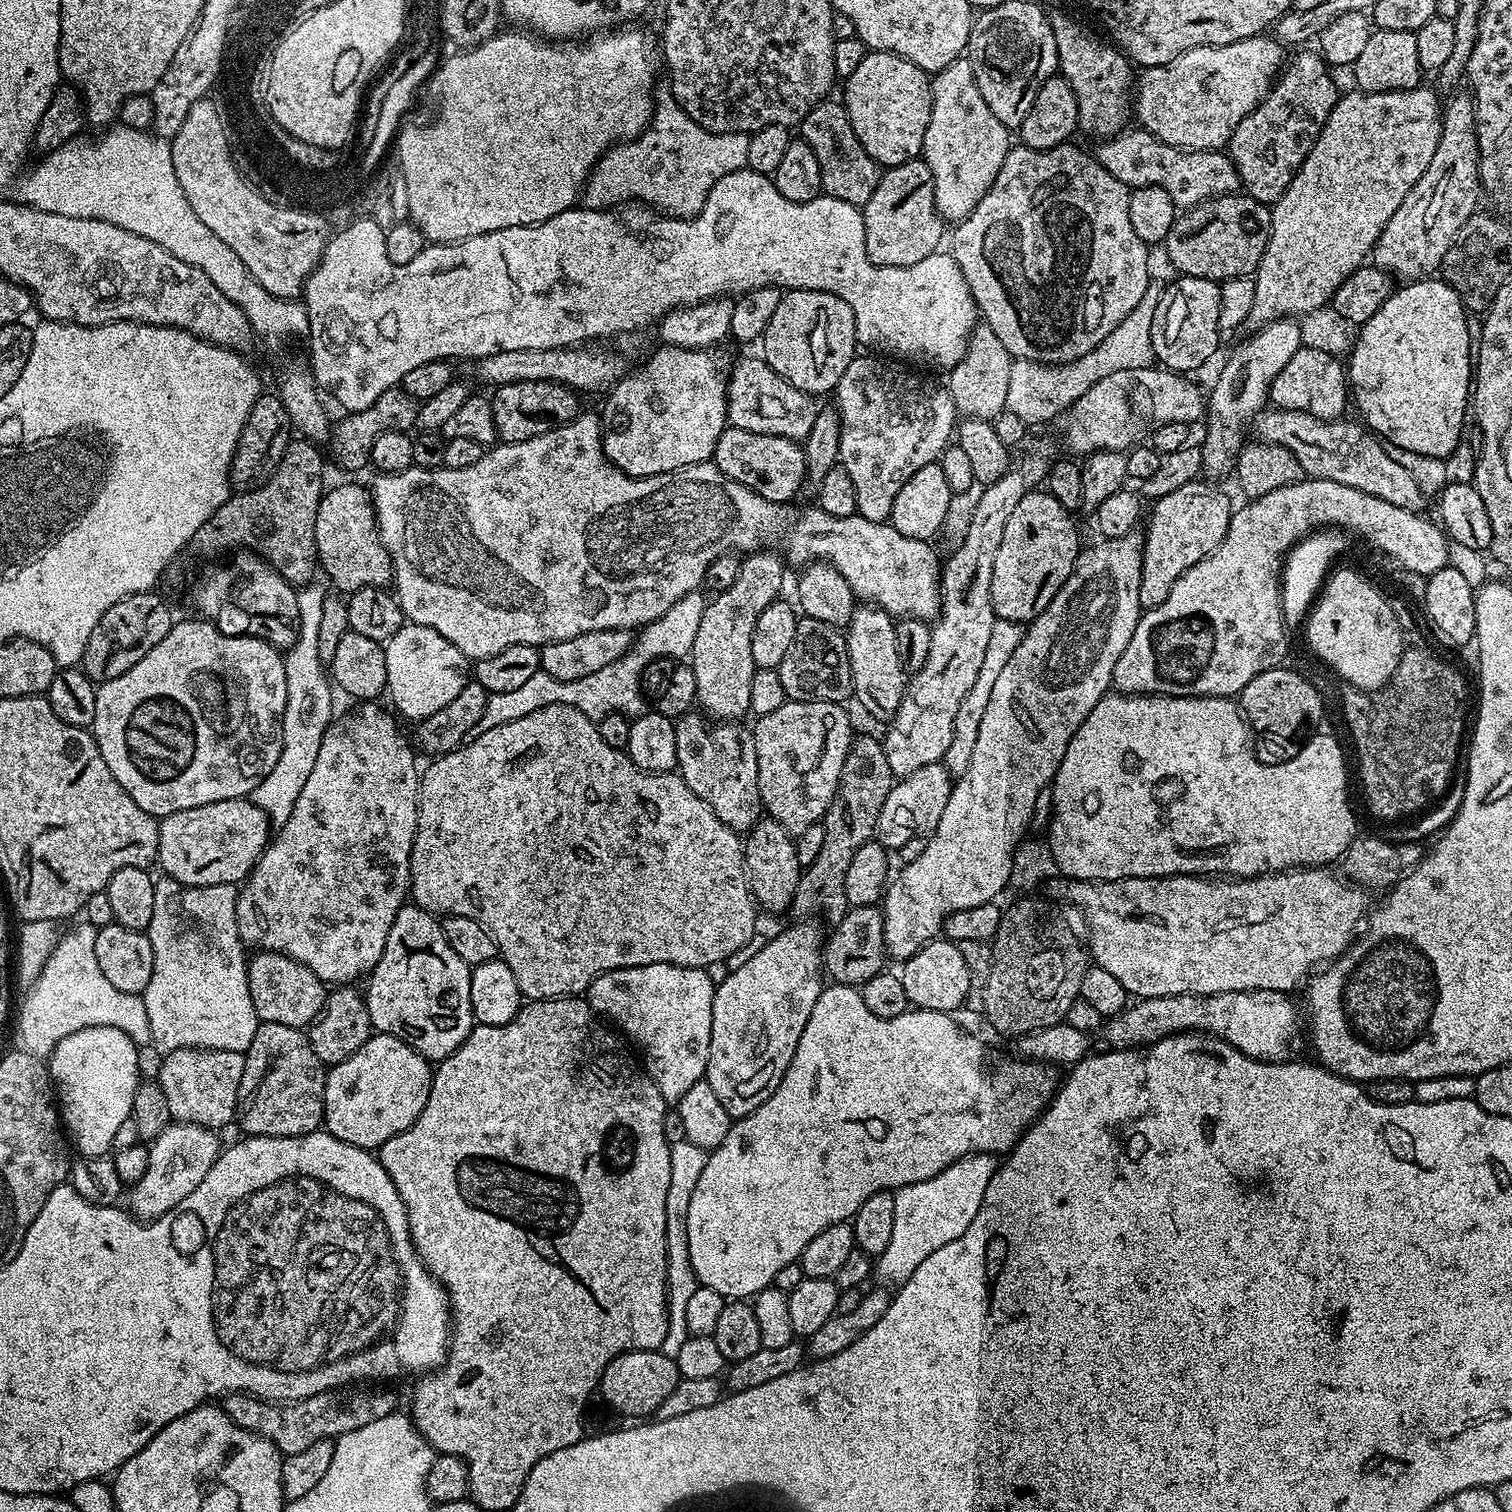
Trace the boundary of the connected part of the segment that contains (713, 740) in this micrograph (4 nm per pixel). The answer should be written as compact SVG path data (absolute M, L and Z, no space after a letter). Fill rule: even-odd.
M696 710L685 712L675 721L675 726L678 774L686 786L690 786L690 790L694 790L694 794L714 810L723 824L733 828L737 834L746 834L762 818L758 754L754 750L752 728L743 728L745 725L740 722L709 722Z

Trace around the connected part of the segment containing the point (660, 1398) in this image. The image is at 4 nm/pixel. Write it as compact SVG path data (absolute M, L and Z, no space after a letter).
M633 1350L618 1354L618 1358L614 1358L602 1374L598 1385L599 1395L621 1417L651 1417L658 1410L658 1406L666 1402L666 1398L674 1391L674 1386L678 1386L682 1379L675 1359L666 1353L664 1350Z

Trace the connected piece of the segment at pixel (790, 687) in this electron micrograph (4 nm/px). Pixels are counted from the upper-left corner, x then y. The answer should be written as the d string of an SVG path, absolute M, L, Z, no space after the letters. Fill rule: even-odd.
M801 615L797 619L794 642L790 646L790 650L786 650L786 656L782 660L778 671L782 678L782 690L786 690L786 694L790 700L844 704L847 701L847 696L849 699L853 695L852 671L850 670L848 641L845 633L841 629L830 626L826 622L818 622L818 618Z

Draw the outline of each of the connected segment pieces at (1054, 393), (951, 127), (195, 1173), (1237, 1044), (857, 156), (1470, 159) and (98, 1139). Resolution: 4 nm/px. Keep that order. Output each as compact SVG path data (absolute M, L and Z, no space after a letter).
M1149 283L1146 294L1142 294L1142 302L1138 302L1138 306L1134 306L1134 310L1130 310L1130 314L1126 314L1126 318L1122 318L1122 322L1118 322L1118 326L1114 326L1114 330L1082 358L1068 364L1039 364L1033 360L1013 359L1010 390L1006 394L1007 411L1018 414L1025 426L1055 421L1065 408L1082 398L1098 378L1106 378L1106 374L1114 374L1118 370L1149 367L1154 360L1150 326L1154 322L1154 310L1158 310L1161 291L1161 285Z
M966 58L950 62L946 70L935 73L932 81L932 109L930 110L930 126L926 126L924 151L922 158L926 166L930 166L930 174L934 174L934 202L940 215L948 222L965 220L982 202L982 194L990 190L994 178L998 178L998 170L1002 170L1002 162L1010 147L1010 130L994 118L990 106L982 98L982 90L978 90L978 82L974 78L972 64Z
M173 1122L168 1125L166 1130L162 1130L162 1134L158 1134L158 1138L151 1141L148 1153L150 1154L150 1166L146 1166L146 1174L142 1174L142 1178L137 1184L131 1185L128 1196L127 1207L130 1209L131 1215L137 1220L151 1222L157 1220L158 1217L164 1216L170 1210L174 1210L174 1206L178 1206L178 1202L182 1202L182 1198L186 1198L186 1194L190 1194L198 1186L198 1182L202 1182L202 1178L206 1178L206 1174L210 1174L210 1166L214 1166L214 1162L220 1157L222 1151L222 1143L215 1131L210 1128L203 1128L197 1124L181 1124Z
M1234 990L1209 996L1174 994L1166 998L1137 999L1117 1016L1103 1021L1098 1032L1099 1047L1104 1050L1143 1048L1179 1032L1206 1032L1255 1060L1267 1060L1269 1064L1292 1062L1306 1048L1306 1024L1301 1009L1300 1012L1296 1009L1292 999L1291 995L1278 990Z
M825 98L815 104L806 114L806 118L798 126L798 136L814 150L814 158L818 158L818 170L822 170L823 195L842 198L842 202L862 206L874 194L874 186L878 186L882 175L881 165L876 163L866 150L862 150L862 142L858 142L858 134L854 134L854 126L850 126L848 112L843 103Z
M1471 95L1456 96L1447 101L1440 122L1440 141L1426 174L1402 198L1402 206L1394 210L1394 218L1386 222L1378 242L1370 253L1370 260L1383 272L1393 277L1405 276L1408 282L1431 277L1440 272L1440 263L1446 258L1446 250L1454 242L1458 230L1477 211L1476 199L1482 196L1480 183L1480 151L1476 137L1476 119Z
M94 1026L62 1038L47 1057L58 1108L80 1156L108 1156L113 1151L114 1134L131 1117L134 1094L142 1083L140 1054L141 1049L122 1030Z

